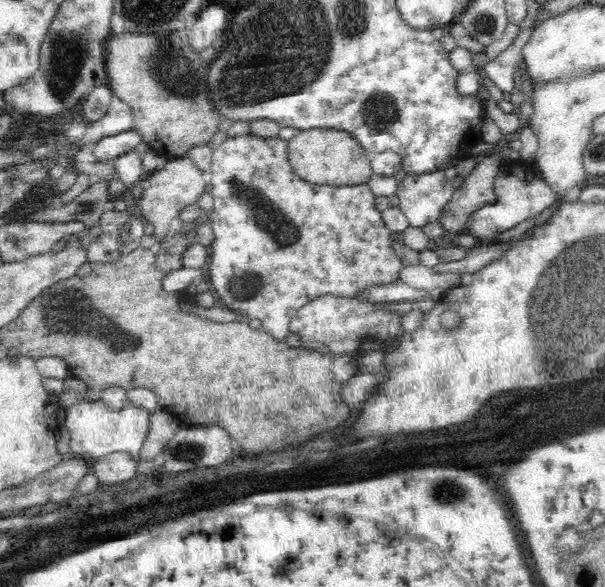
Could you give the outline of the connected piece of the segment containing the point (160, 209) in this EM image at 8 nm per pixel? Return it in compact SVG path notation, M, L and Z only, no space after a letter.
M175 158L169 160L163 171L157 171L149 177L149 189L143 191L139 199L141 216L144 221L154 225L154 233L157 243L179 222L178 215L183 207L197 203L201 194L207 187L208 174L200 170L197 165L188 158Z

